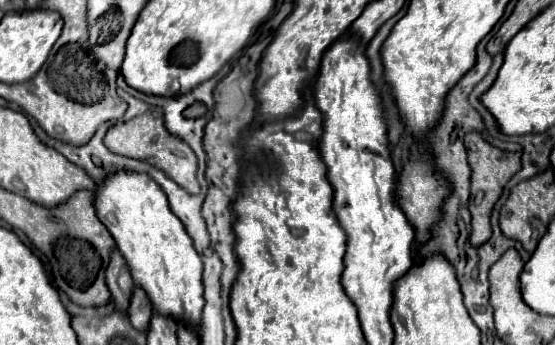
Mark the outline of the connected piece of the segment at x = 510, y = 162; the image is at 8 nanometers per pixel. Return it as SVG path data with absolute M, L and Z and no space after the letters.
M469 131L465 133L465 145L467 145L467 153L469 153L469 163L473 169L471 175L471 201L469 201L469 211L471 211L471 243L473 245L481 245L483 241L487 241L487 237L491 237L491 225L489 225L489 215L493 205L497 203L505 183L521 169L521 155L519 153L511 153L505 151L505 159L497 159L497 147L489 145L481 133L477 131Z

